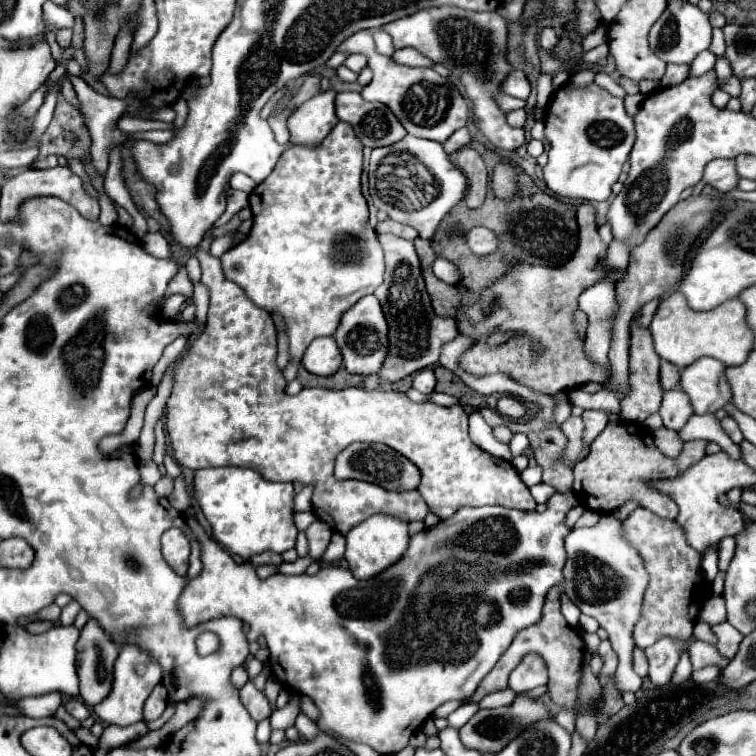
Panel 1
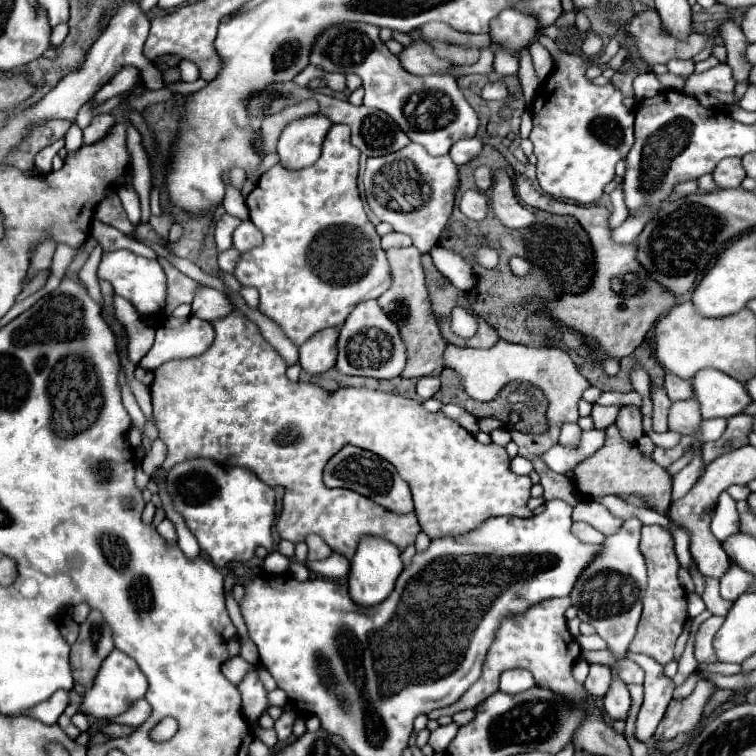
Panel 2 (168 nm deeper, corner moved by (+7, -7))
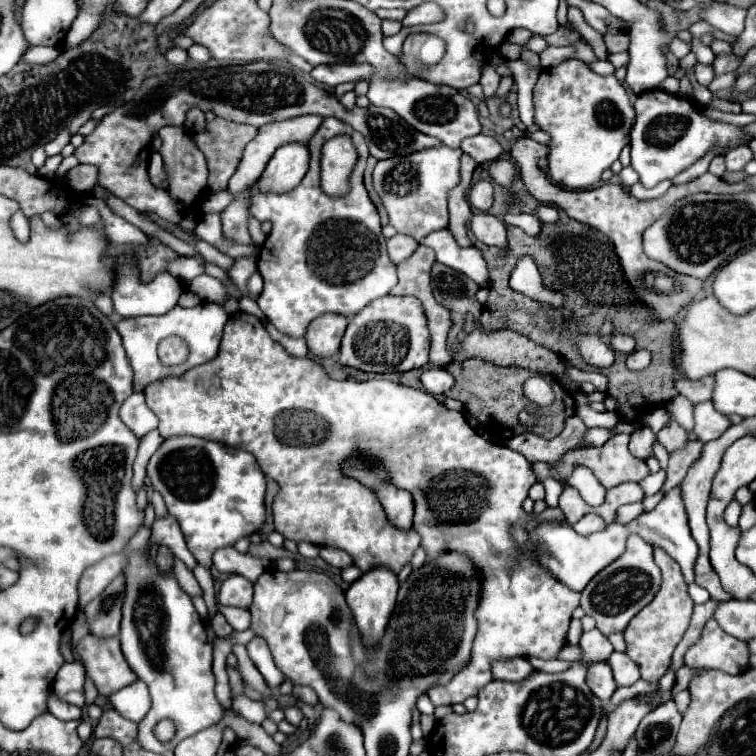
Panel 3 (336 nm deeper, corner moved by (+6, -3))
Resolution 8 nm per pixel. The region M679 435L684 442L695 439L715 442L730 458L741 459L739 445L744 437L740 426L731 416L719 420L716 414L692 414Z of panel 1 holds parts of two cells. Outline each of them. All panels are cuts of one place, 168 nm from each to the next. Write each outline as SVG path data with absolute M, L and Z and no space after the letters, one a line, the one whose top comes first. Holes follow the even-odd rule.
M692 414L689 421L679 431L679 435L684 442L695 439L715 442L721 447L722 451L730 455L730 458L741 459L739 446L735 445L727 435L722 427L721 420L716 418L716 414Z
M731 416L725 417L724 419L721 419L721 424L725 429L725 432L727 432L727 435L732 439L733 443L739 446L744 437L742 430L740 430L740 426L737 425L735 419Z

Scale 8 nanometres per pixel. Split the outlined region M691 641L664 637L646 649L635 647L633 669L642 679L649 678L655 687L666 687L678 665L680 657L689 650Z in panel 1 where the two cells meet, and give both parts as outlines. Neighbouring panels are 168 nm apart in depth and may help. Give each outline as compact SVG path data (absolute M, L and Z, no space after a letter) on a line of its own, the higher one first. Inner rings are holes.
M664 637L651 647L643 649L649 663L647 678L655 687L666 687L671 684L670 680L680 657L689 650L690 643L689 640L679 641L679 639Z
M635 647L633 651L633 669L642 679L647 678L649 674L649 663L644 650L639 647Z

